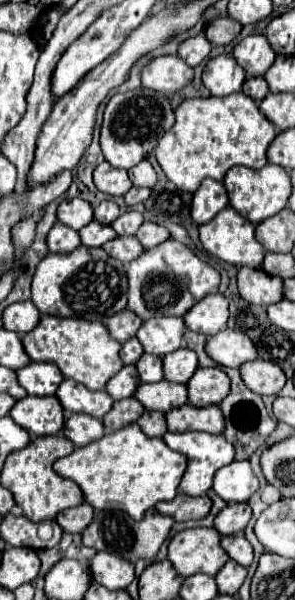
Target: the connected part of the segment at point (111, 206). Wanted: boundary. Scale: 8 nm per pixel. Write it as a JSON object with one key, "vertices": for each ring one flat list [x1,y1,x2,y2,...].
{"vertices":[[101,202,95,208,95,220,101,224,111,224,119,216,119,206,115,202]]}

